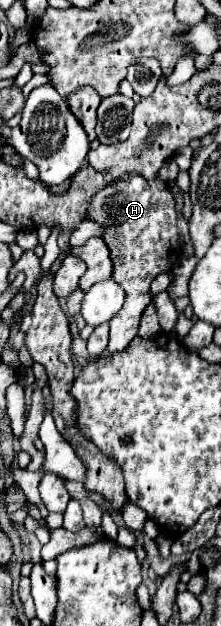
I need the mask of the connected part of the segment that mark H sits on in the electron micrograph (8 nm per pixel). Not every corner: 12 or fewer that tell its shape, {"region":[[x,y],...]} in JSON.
{"region":[[130,172],[92,196],[126,300],[110,320],[120,352],[174,268],[170,186]]}

